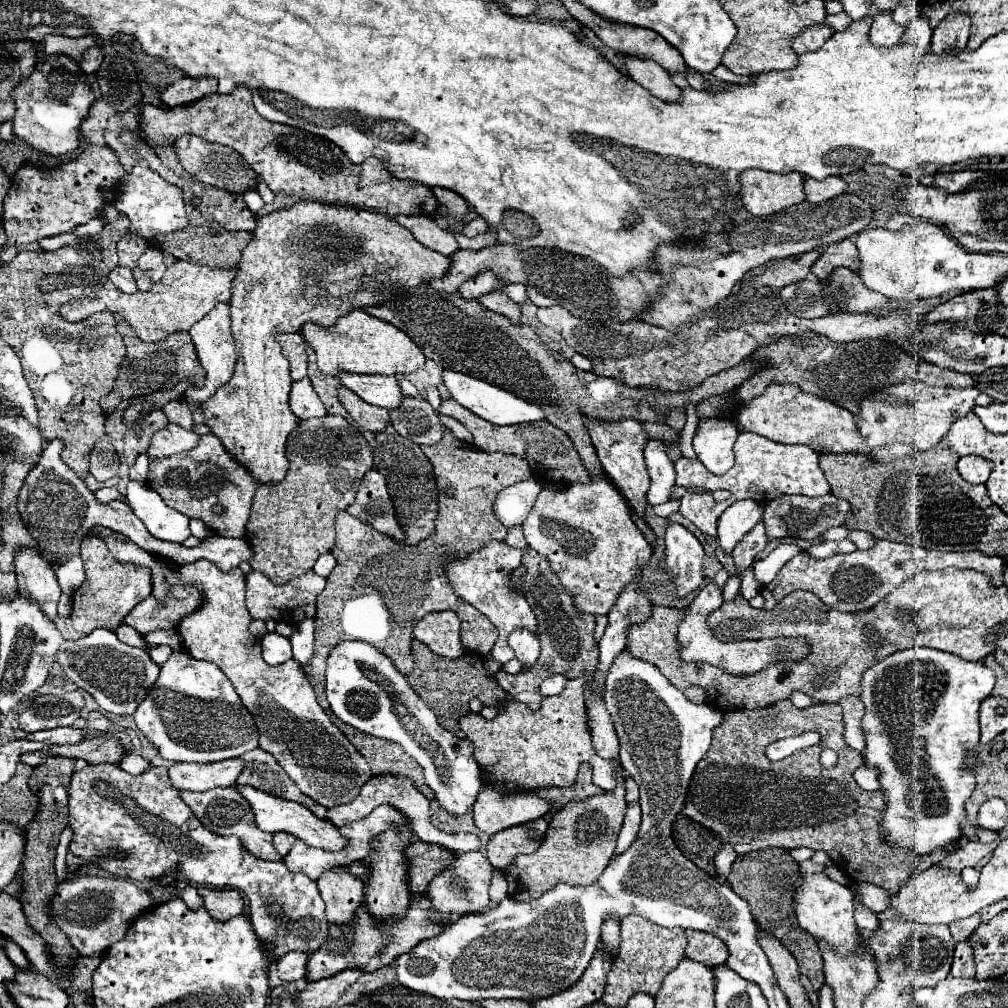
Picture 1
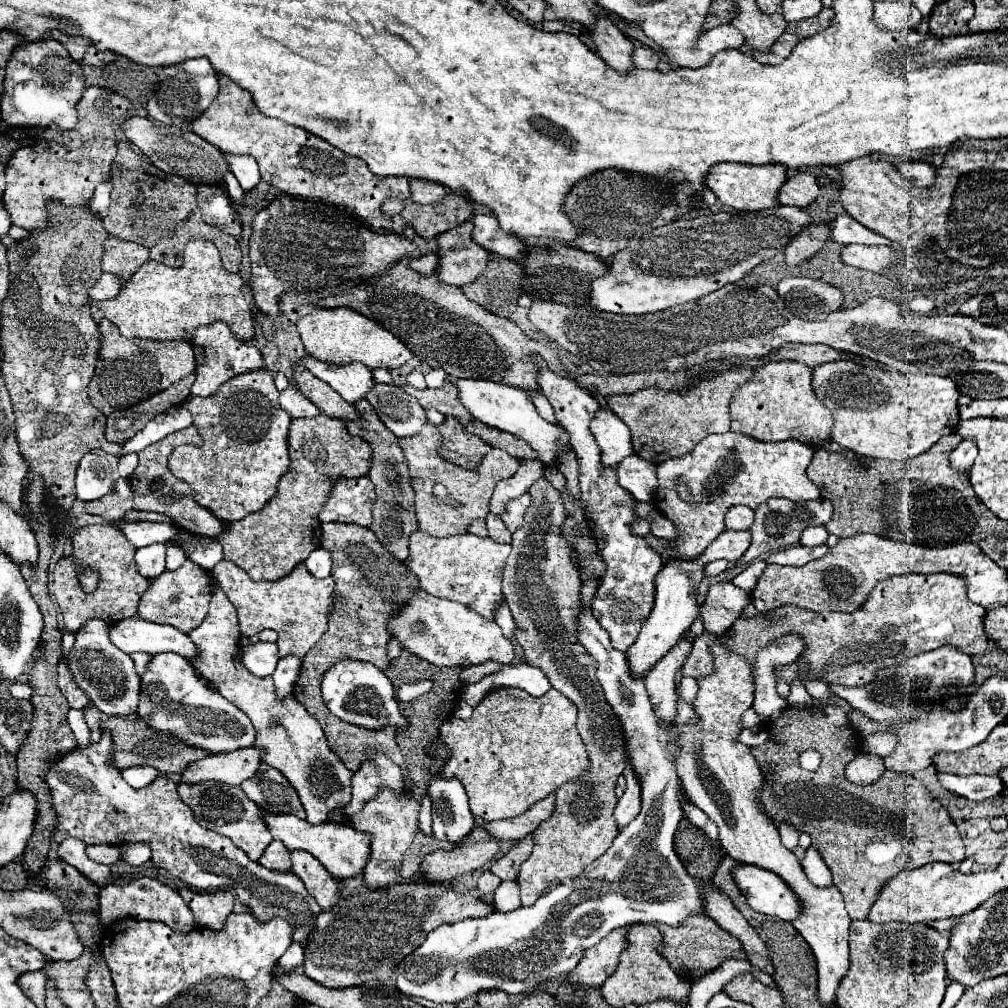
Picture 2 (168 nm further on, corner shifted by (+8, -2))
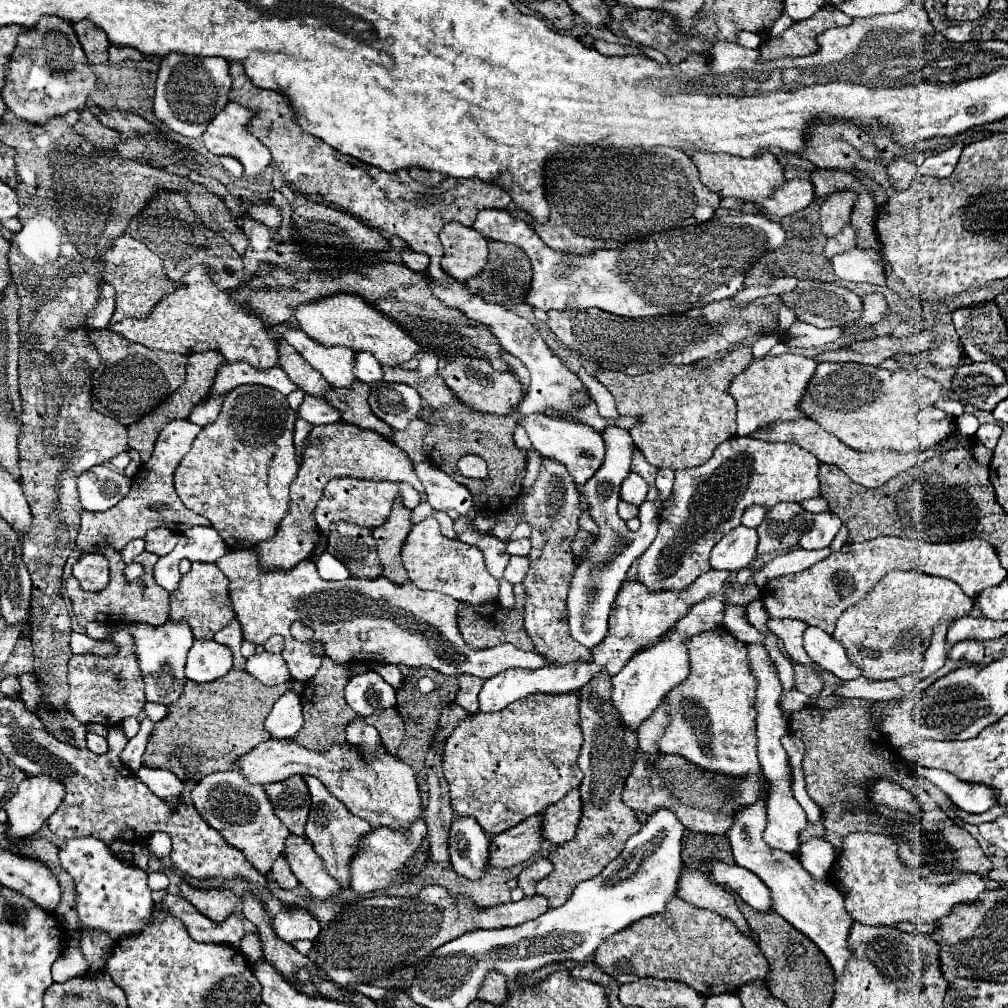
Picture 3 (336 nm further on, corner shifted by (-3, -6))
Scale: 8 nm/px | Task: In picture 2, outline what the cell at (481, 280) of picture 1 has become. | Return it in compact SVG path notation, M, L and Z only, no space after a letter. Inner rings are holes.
M466 221L438 235L440 269L438 277L456 287L464 287L478 279L490 259L490 253L472 241L472 223Z

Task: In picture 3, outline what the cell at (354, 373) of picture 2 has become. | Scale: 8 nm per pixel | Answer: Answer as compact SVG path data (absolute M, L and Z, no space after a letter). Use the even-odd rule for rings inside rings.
M289 321L289 329L283 333L289 345L293 345L303 359L315 367L333 387L351 387L355 381L353 375L353 351L347 347L325 347L311 339L299 325L297 321Z

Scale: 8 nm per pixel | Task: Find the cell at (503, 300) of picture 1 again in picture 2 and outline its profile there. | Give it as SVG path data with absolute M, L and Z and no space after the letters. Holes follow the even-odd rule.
M492 255L484 275L480 275L462 291L470 301L482 305L490 313L508 317L518 307L516 301L520 297L520 273L522 267L512 259Z

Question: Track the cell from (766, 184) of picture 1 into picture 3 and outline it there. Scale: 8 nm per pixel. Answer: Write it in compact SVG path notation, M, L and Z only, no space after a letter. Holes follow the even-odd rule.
M695 151L695 153L691 153L691 161L697 165L701 183L705 187L715 191L719 197L737 197L737 199L743 199L745 203L755 203L757 199L765 199L765 195L775 191L779 187L779 183L785 181L783 167L775 159L775 155L771 155L769 151L759 153L755 157L735 157L735 155L727 155L727 153Z

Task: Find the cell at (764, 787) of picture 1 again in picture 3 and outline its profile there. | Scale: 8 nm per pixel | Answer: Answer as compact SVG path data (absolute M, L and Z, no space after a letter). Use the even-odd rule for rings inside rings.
M845 699L835 709L819 709L815 705L809 705L797 713L791 713L789 731L805 743L803 771L807 781L807 793L821 807L827 829L823 837L839 853L845 835L853 831L881 833L897 841L901 861L917 869L921 879L929 883L955 883L965 873L975 873L985 879L991 873L993 863L983 853L979 843L963 827L957 827L935 805L935 801L927 795L927 791L909 769L907 761L895 751L889 739L885 739L875 728L871 713L873 703L875 701L865 699ZM877 777L893 779L893 783L917 795L925 813L923 821L913 819L913 815L889 811L887 807L877 807L869 803L865 783Z

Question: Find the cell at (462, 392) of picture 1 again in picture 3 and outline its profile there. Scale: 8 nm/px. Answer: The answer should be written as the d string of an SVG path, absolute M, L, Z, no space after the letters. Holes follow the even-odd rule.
M529 415L527 419L523 419L523 425L527 429L527 435L529 435L533 447L543 457L561 461L569 469L569 473L573 475L577 485L583 485L585 481L589 481L605 459L605 441L601 439L601 433L597 433L589 425L567 421L567 419L555 419L555 417L547 417L547 415Z

